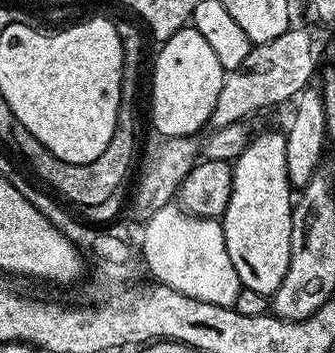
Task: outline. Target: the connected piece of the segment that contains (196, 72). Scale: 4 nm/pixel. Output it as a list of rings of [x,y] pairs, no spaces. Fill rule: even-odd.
[[[193,27],[181,28],[172,38],[161,41],[158,57],[154,60],[154,81],[150,84],[150,120],[159,132],[159,137],[194,136],[202,127],[210,124],[210,115],[216,106],[216,98],[220,98],[220,90],[224,79],[224,69],[216,58],[212,46]]]

